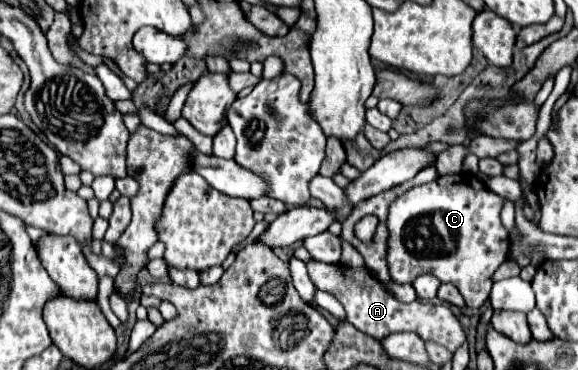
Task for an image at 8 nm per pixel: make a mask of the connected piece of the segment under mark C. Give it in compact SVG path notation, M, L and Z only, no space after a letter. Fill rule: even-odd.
M449 174L439 176L437 180L415 186L399 200L389 206L389 270L391 278L401 284L411 284L421 274L435 274L441 282L451 282L459 288L469 308L481 308L491 292L491 276L493 272L507 260L509 254L509 234L501 226L499 214L504 203L503 196L497 196L489 188L485 188L483 180L479 182L473 174Z

